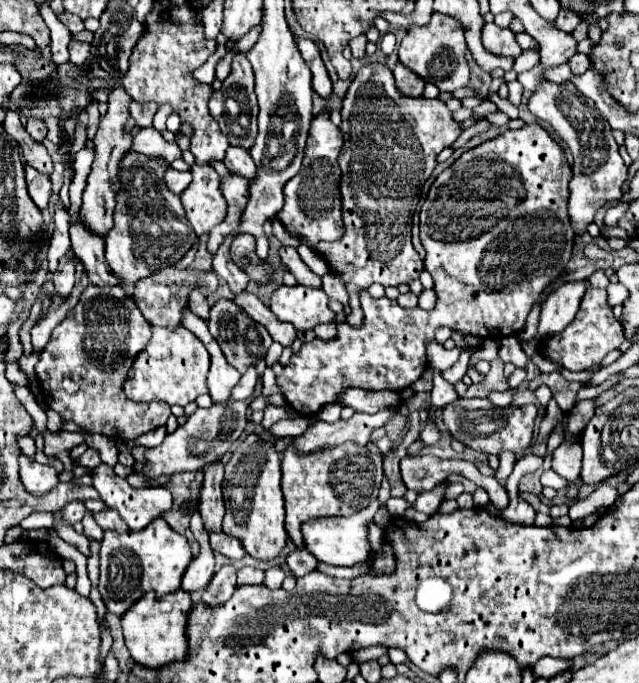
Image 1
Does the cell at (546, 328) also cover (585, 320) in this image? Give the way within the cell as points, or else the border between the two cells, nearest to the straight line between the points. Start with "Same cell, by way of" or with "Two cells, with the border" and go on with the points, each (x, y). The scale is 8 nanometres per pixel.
Two cells, with the border (545, 343), (550, 337), (561, 333), (568, 325), (574, 322), (588, 288)

